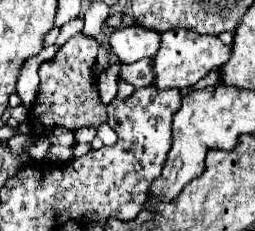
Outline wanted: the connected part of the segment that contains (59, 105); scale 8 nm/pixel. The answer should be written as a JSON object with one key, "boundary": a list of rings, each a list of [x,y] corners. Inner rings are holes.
{"boundary":[[[75,35],[71,37],[51,61],[45,61],[39,67],[39,93],[37,99],[29,111],[29,121],[35,127],[37,135],[47,133],[47,129],[53,129],[57,125],[65,129],[81,129],[85,125],[99,127],[103,121],[107,121],[105,105],[101,105],[97,95],[97,81],[93,77],[93,65],[97,59],[97,41],[87,35]]]}

